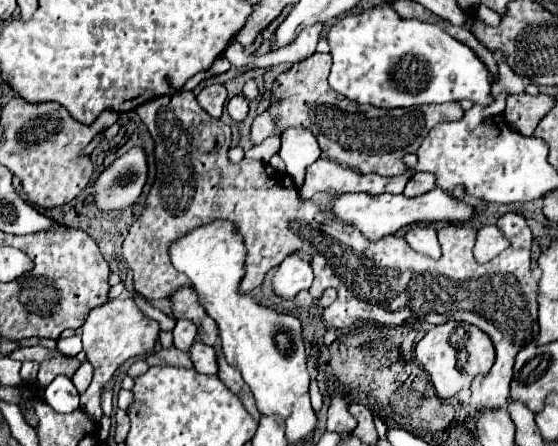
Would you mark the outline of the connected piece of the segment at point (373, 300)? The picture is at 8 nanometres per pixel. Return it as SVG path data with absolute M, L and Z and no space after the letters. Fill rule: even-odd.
M183 91L173 97L167 97L167 95L155 97L139 105L137 115L147 125L151 137L155 139L155 157L157 157L157 177L147 195L147 207L139 219L131 225L129 235L123 241L123 259L133 271L135 289L141 295L145 295L149 301L155 301L155 299L171 297L181 287L191 287L189 279L171 265L169 243L177 241L181 235L187 235L195 227L203 227L205 223L211 223L217 219L229 219L229 223L235 225L239 235L243 235L243 243L247 249L245 277L239 283L241 293L251 293L255 287L259 287L265 273L271 267L277 267L281 259L285 259L287 255L295 251L305 251L311 257L311 267L315 273L315 281L309 289L313 299L319 299L323 289L327 287L337 289L335 303L323 311L323 319L329 327L343 329L343 327L351 327L353 321L375 321L379 325L413 325L413 323L425 321L431 325L439 325L451 319L461 319L465 323L471 323L491 337L497 351L497 361L491 367L491 371L487 375L475 377L471 383L471 419L475 421L475 415L481 409L497 409L507 405L515 355L517 351L521 351L523 345L533 343L539 333L537 281L531 277L531 267L529 267L533 235L523 215L505 213L499 217L497 227L509 241L509 247L501 251L489 263L479 265L473 259L473 243L475 243L477 231L467 225L447 225L439 231L439 245L443 255L441 259L433 261L421 253L415 253L401 235L387 235L379 243L371 243L357 229L327 217L327 213L323 213L317 203L313 201L301 203L299 191L293 179L287 173L281 173L267 163L261 163L255 159L231 163L227 157L231 129L225 123L215 121L197 103L191 91ZM209 123L221 129L221 133L217 135L219 141L211 137L203 137L205 125Z

